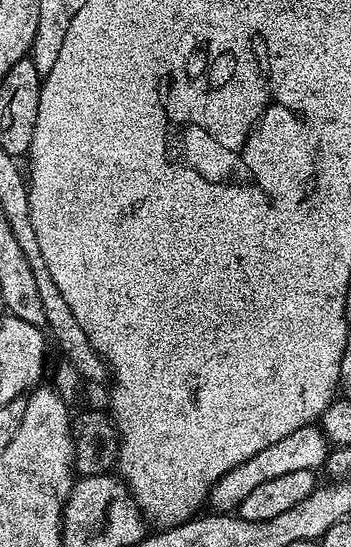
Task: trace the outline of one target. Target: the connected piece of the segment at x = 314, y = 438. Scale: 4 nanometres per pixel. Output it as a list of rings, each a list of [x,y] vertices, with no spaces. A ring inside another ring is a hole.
[[[312,423],[305,427],[297,427],[297,431],[289,431],[285,439],[265,447],[265,451],[257,451],[253,459],[245,459],[233,471],[226,473],[219,482],[211,488],[209,505],[215,511],[235,511],[256,487],[261,487],[269,479],[277,479],[277,475],[289,475],[292,471],[309,471],[315,473],[322,470],[329,452],[329,442],[322,428]]]

